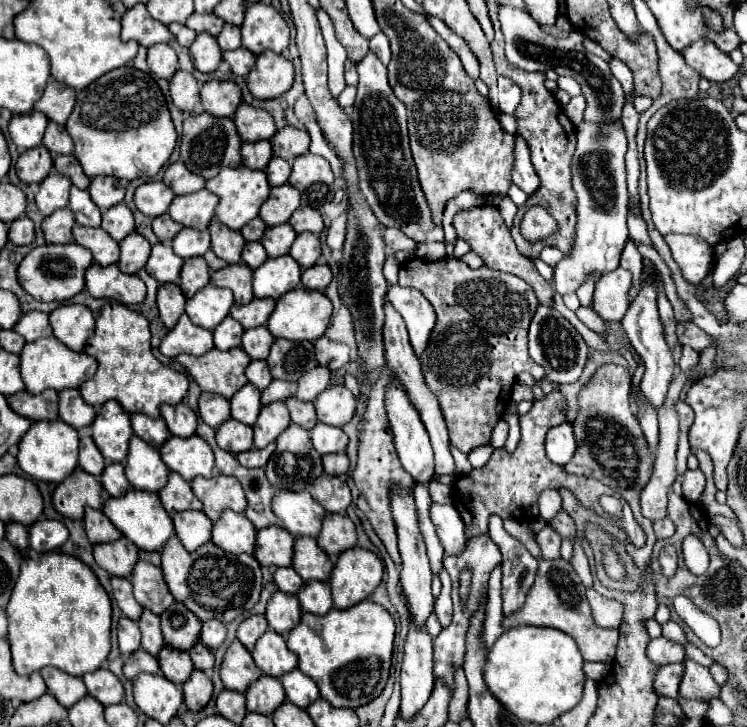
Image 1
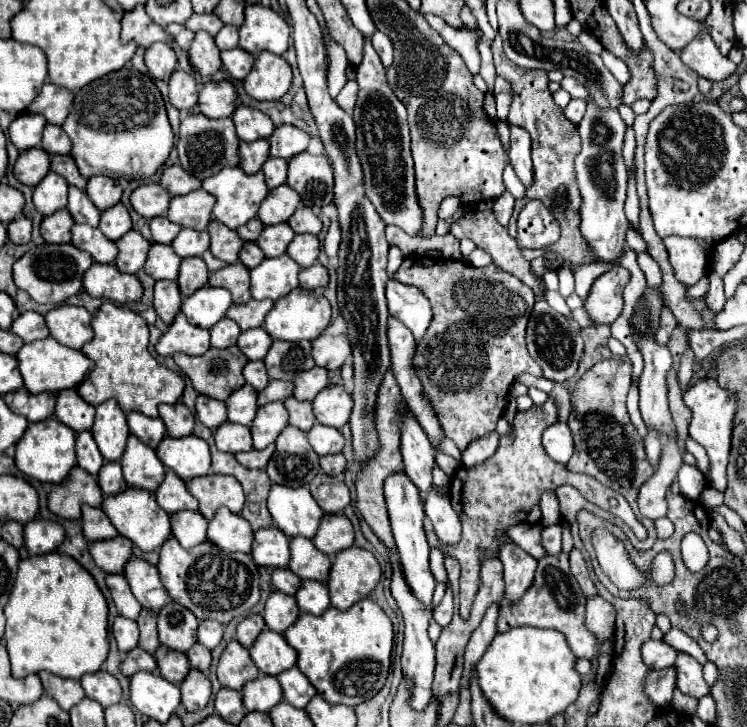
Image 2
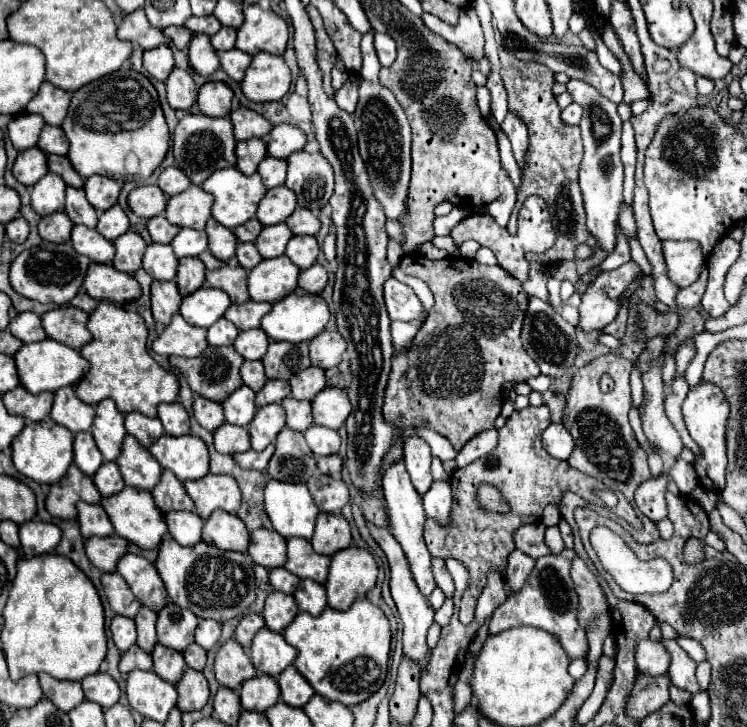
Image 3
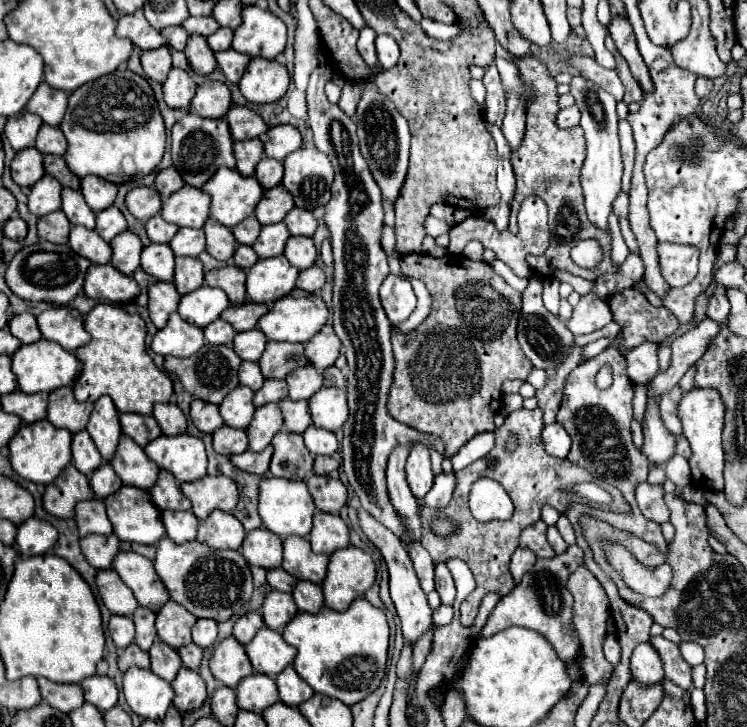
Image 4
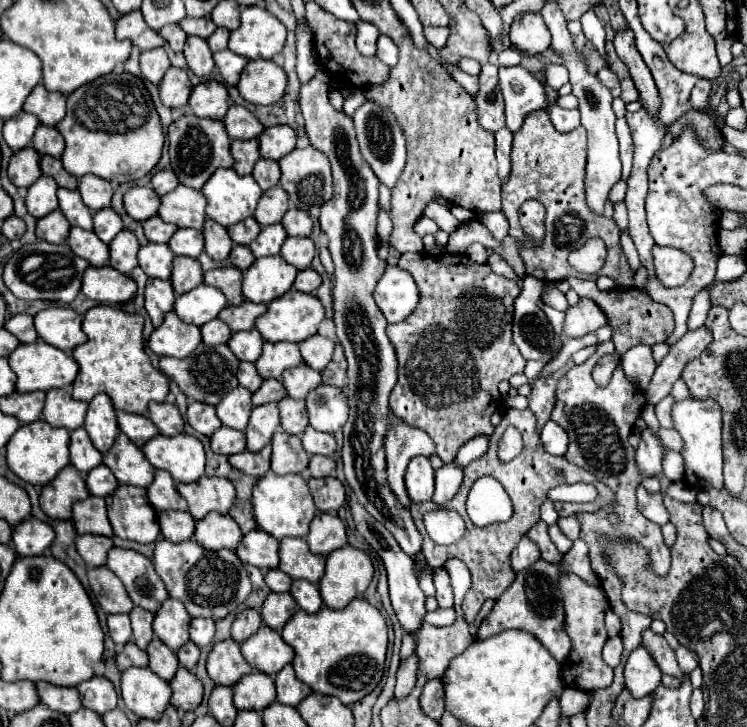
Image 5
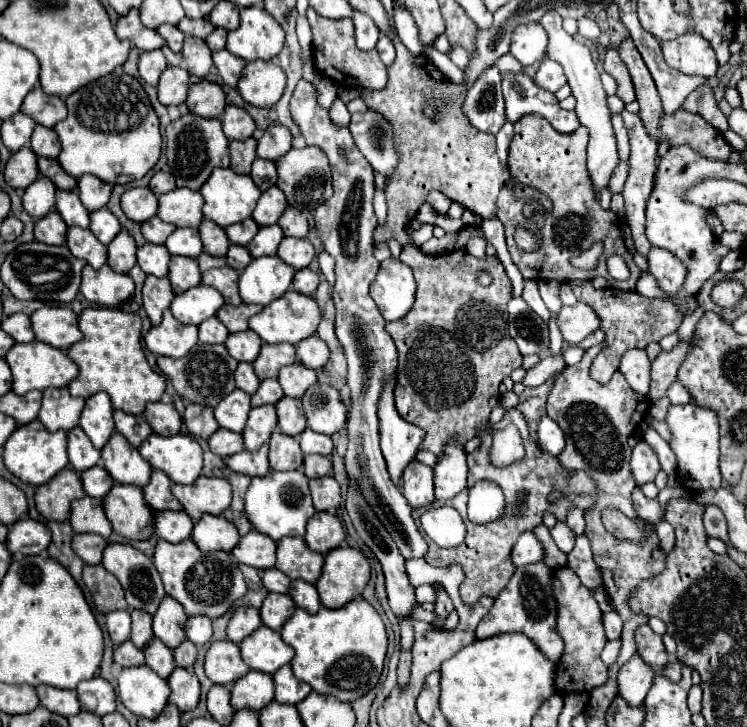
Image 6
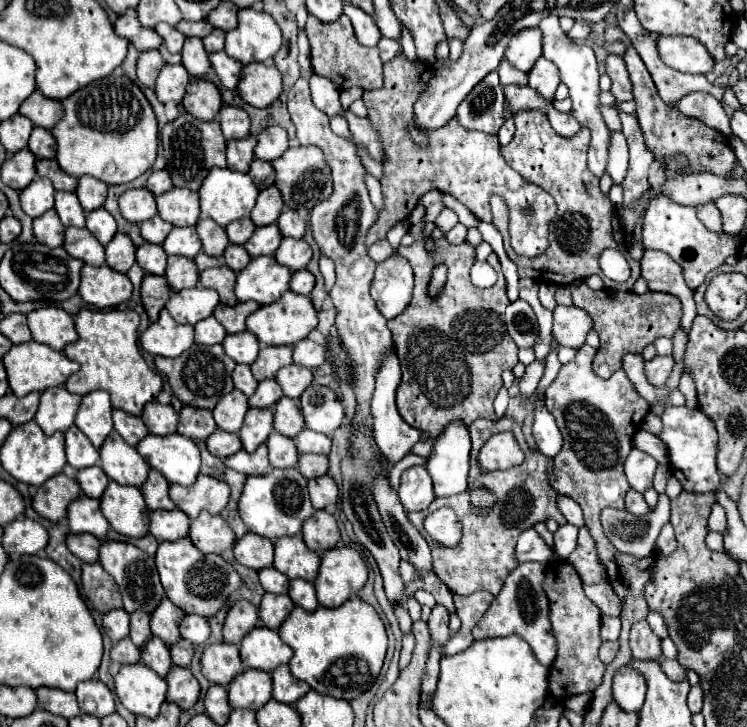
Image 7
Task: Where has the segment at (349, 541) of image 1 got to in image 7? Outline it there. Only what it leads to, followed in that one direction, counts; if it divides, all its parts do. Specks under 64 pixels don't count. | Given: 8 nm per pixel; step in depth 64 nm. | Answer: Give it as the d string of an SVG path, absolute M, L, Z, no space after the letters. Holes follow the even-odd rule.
M316 510L302 528L302 536L306 546L312 552L326 552L336 546L340 540L340 531L338 524L333 515L326 512L326 510Z

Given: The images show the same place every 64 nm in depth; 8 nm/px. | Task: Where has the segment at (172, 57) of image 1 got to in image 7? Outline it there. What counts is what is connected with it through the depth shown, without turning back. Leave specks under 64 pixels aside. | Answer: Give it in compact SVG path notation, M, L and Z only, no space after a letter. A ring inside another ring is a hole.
M148 50L148 52L142 52L140 58L138 58L138 66L136 66L136 74L138 74L138 82L142 86L148 86L148 88L154 88L154 82L156 82L156 76L160 72L160 68L164 66L164 60L160 56L158 50Z

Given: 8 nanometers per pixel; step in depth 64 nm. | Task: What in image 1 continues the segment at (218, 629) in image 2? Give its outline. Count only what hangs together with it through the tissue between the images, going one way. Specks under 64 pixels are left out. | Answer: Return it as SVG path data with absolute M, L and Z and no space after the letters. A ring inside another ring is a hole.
M208 620L202 624L202 632L200 632L200 640L202 644L208 644L208 648L216 650L226 638L226 626L220 624L220 620Z

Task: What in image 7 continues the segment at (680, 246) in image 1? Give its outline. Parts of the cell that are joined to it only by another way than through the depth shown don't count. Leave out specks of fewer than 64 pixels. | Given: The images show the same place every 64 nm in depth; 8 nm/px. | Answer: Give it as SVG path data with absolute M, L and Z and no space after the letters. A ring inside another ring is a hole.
M644 250L640 268L642 268L642 278L648 284L648 290L668 292L682 300L682 306L684 306L682 330L688 334L692 320L696 318L696 304L694 304L692 290L684 282L682 268L676 266L676 262L660 250Z

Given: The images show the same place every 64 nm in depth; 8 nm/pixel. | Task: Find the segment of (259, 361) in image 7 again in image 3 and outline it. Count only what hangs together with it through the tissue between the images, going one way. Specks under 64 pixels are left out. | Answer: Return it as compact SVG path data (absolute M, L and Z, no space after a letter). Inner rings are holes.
M270 342L268 352L262 358L266 378L288 380L296 372L310 366L308 344L292 344L292 342Z

